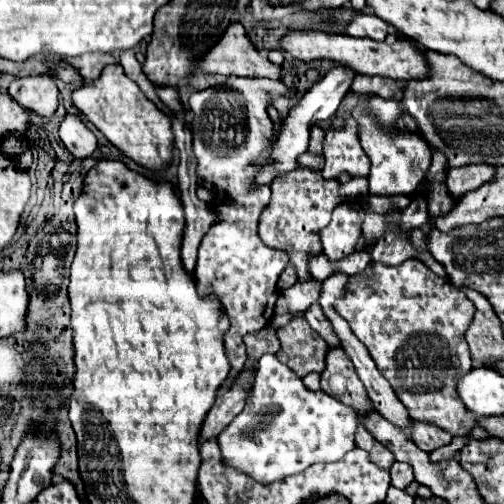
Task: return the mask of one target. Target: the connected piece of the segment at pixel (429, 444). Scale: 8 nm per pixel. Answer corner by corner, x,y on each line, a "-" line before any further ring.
411,420
411,434
415,444
419,444
419,448
423,448
425,452
445,446
453,438
447,430
439,430
439,426
429,422
419,422
419,420

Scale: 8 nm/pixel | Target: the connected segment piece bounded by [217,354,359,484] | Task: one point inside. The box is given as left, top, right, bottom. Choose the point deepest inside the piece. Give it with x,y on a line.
284,428

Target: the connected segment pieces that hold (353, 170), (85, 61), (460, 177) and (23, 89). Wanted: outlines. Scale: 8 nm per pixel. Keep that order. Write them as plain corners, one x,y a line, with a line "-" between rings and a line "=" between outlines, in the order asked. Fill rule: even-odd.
347,118
345,126
335,130
327,130
327,140
323,144
323,176
337,178
339,172
349,172
351,176
367,176
369,172
369,158
365,156
359,136
357,136
357,120
=
103,52
83,54
83,56
79,56
79,58
71,60
71,62
77,66
77,70
83,76
83,80
95,80
107,64
117,64
113,54
103,54
=
471,164
471,166
461,166
461,168
451,168
451,172
447,172
447,180
445,186
451,194
451,198
459,198
475,188
479,188
479,184
485,184
487,180
491,180
491,176
495,174
495,168
487,166
487,164
=
51,74
15,78
9,84
9,94
13,100
17,100
25,108
31,108
41,116
51,116
57,110
59,90

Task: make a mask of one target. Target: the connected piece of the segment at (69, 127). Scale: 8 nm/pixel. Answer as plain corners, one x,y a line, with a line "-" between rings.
69,114
59,126
59,138
75,160
89,158
97,148
97,138
93,136
93,132
79,118

